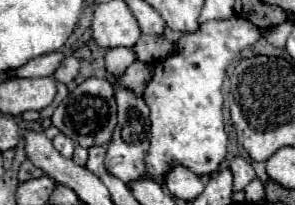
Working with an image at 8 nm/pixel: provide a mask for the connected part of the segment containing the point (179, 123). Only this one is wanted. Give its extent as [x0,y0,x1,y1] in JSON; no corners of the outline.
[143,16,261,186]

